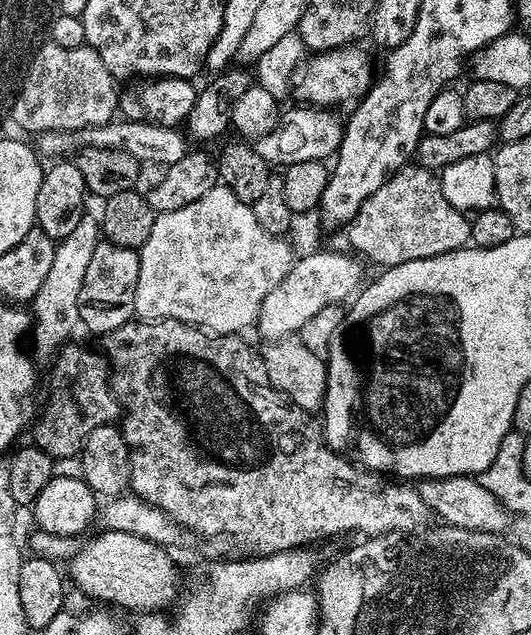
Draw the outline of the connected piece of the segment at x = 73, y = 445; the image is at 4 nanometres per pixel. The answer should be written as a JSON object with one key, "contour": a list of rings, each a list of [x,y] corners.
{"contour":[[[73,345],[63,346],[53,358],[56,374],[51,382],[51,395],[35,426],[34,445],[54,459],[79,456],[89,434],[99,425],[114,423],[121,414],[119,402],[111,390],[106,357],[87,346]]]}

